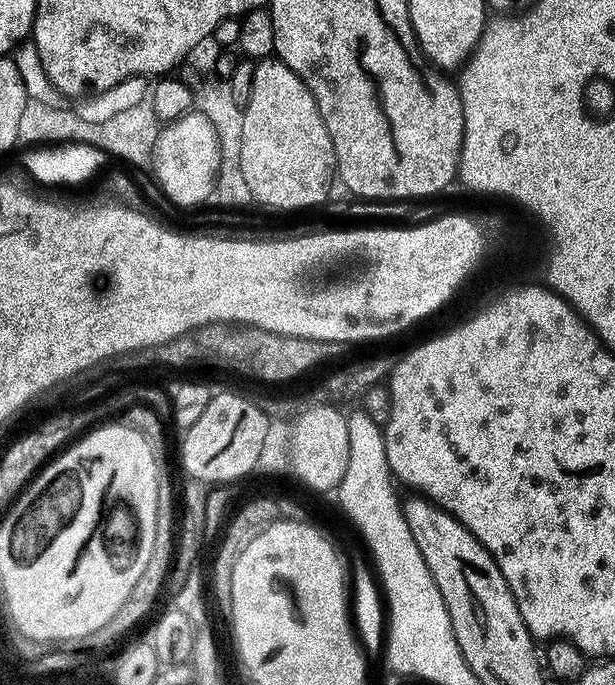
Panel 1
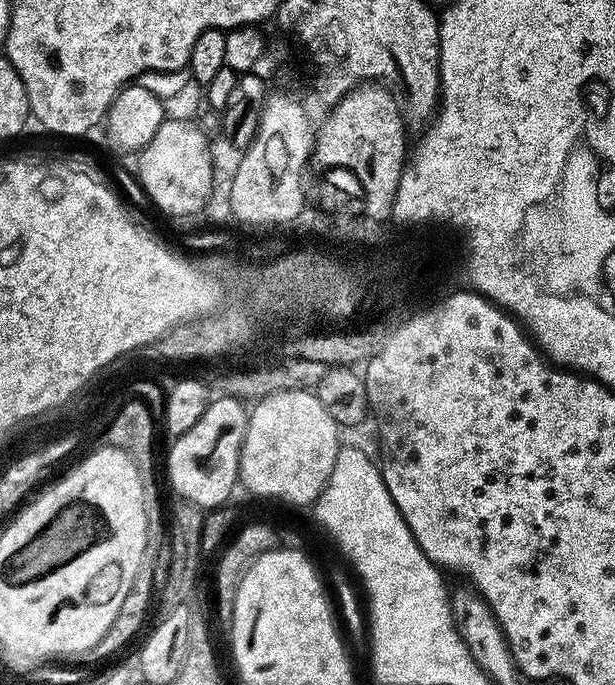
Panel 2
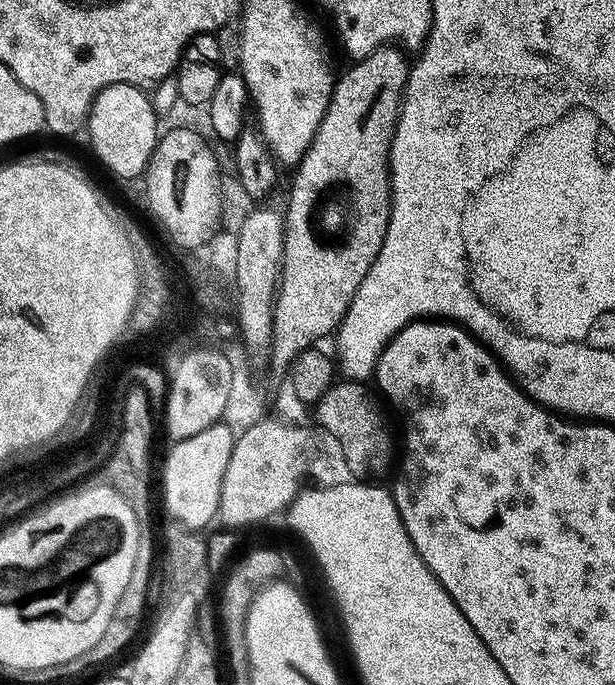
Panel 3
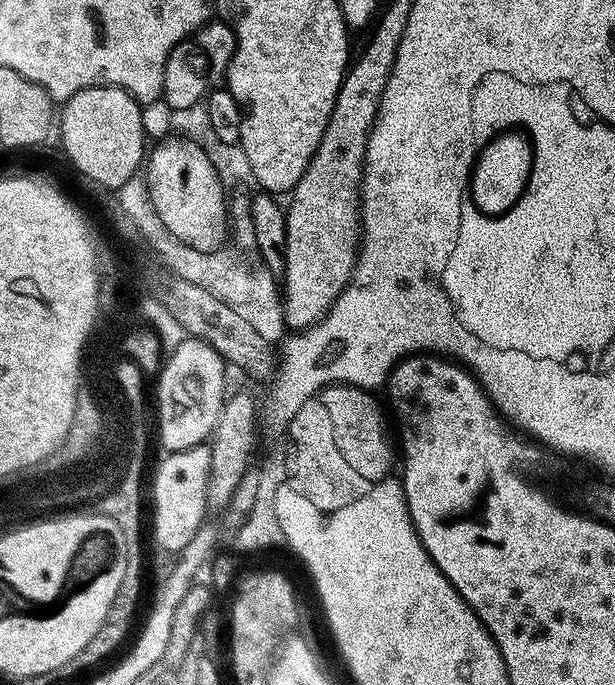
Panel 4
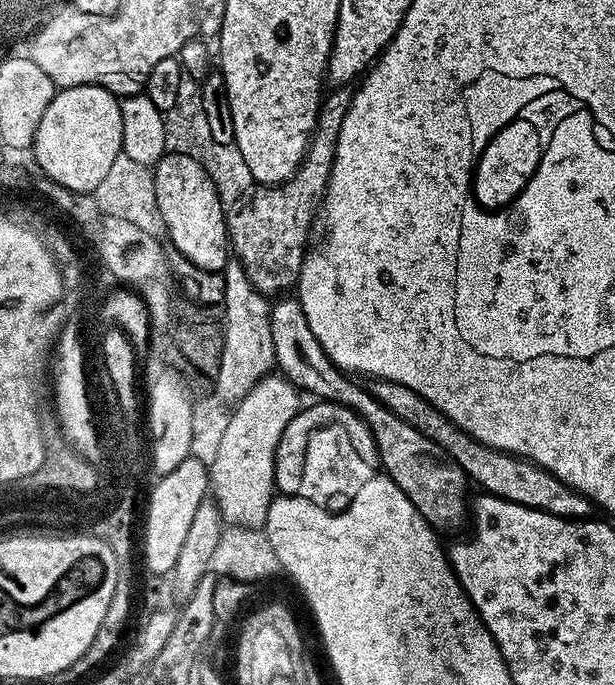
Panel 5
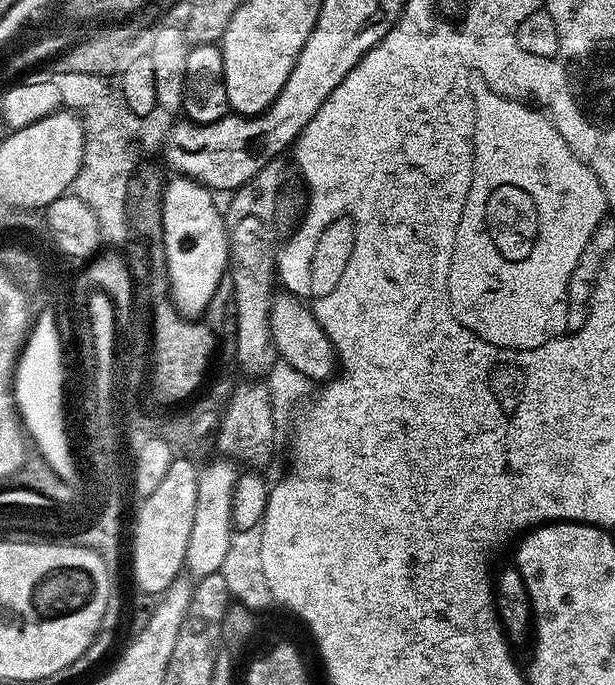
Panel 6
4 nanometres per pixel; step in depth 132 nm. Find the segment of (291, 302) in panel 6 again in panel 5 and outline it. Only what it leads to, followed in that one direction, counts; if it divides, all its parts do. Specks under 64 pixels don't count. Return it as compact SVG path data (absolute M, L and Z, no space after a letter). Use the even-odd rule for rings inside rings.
M372 378L367 381L366 389L378 403L392 411L420 431L428 439L432 439L446 454L465 472L467 479L477 484L489 496L497 496L515 504L521 504L534 510L549 512L561 516L564 520L587 520L593 515L594 505L578 490L566 486L566 482L550 474L541 464L525 460L522 456L514 456L510 452L500 452L489 444L479 444L464 433L456 425L451 424L432 404L426 402L406 385L394 382L390 378Z

